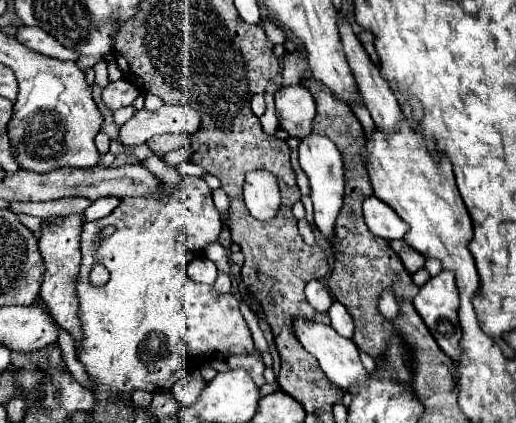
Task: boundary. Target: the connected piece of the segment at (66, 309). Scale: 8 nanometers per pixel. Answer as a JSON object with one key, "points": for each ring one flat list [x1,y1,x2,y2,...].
{"points":[[67,215,67,217,55,217,55,227,51,231,43,229,41,239,39,239,39,251,45,263,45,275,43,275,43,285,41,285,41,301,49,307,53,319,63,327,79,345,83,341,83,329,79,321,79,299,77,299,77,275,79,275,79,265,81,265,81,251,79,251,79,235,81,235,81,225,83,225,83,215]]}

